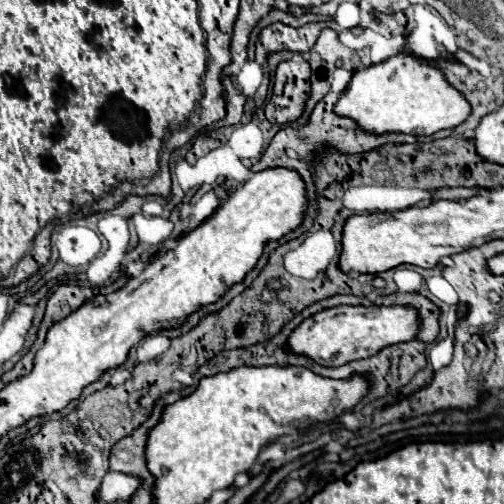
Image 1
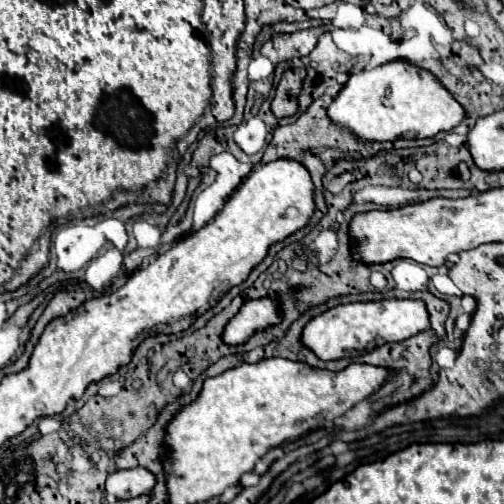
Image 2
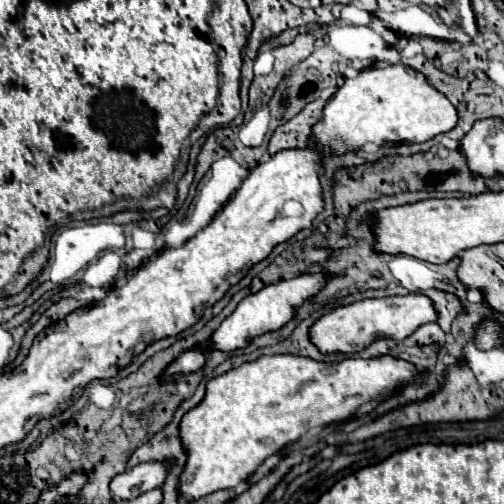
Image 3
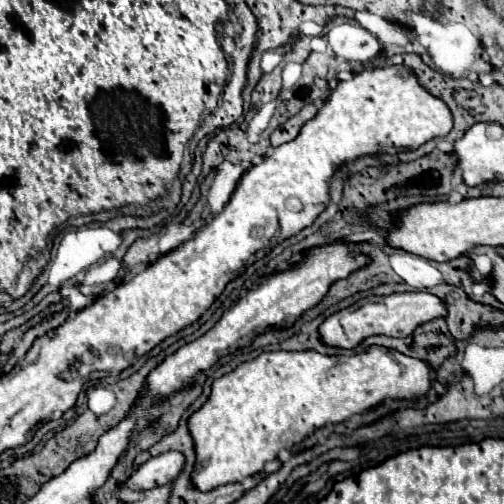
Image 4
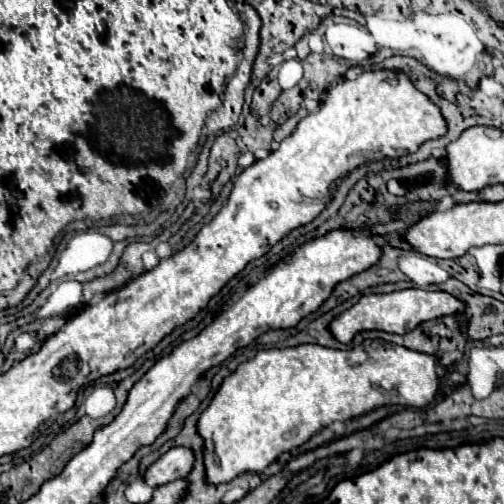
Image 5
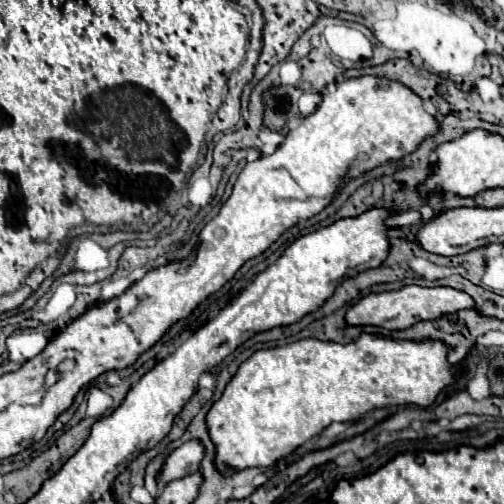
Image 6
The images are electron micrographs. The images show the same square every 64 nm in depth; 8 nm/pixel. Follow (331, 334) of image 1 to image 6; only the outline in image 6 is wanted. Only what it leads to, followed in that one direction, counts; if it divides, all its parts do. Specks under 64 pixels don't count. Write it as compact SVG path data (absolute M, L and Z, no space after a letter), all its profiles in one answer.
M404 286L392 292L368 294L358 304L346 312L346 324L350 326L380 326L386 330L406 330L420 320L436 320L446 314L454 314L464 308L474 308L474 300L454 288L422 288L422 286Z

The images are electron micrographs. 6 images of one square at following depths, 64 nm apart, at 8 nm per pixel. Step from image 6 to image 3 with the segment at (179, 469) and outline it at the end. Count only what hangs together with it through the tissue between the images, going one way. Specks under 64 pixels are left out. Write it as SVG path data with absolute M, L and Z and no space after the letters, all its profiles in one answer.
M146 462L138 464L132 470L126 470L122 474L116 474L110 484L110 492L116 498L136 498L152 488L162 486L166 478L166 466L162 462Z

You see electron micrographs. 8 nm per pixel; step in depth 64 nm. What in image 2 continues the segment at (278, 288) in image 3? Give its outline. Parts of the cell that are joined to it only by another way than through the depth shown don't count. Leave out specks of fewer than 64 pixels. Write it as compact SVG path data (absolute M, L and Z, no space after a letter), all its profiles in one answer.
M272 298L248 300L242 310L228 322L222 338L226 344L244 344L256 330L280 322L280 310Z

